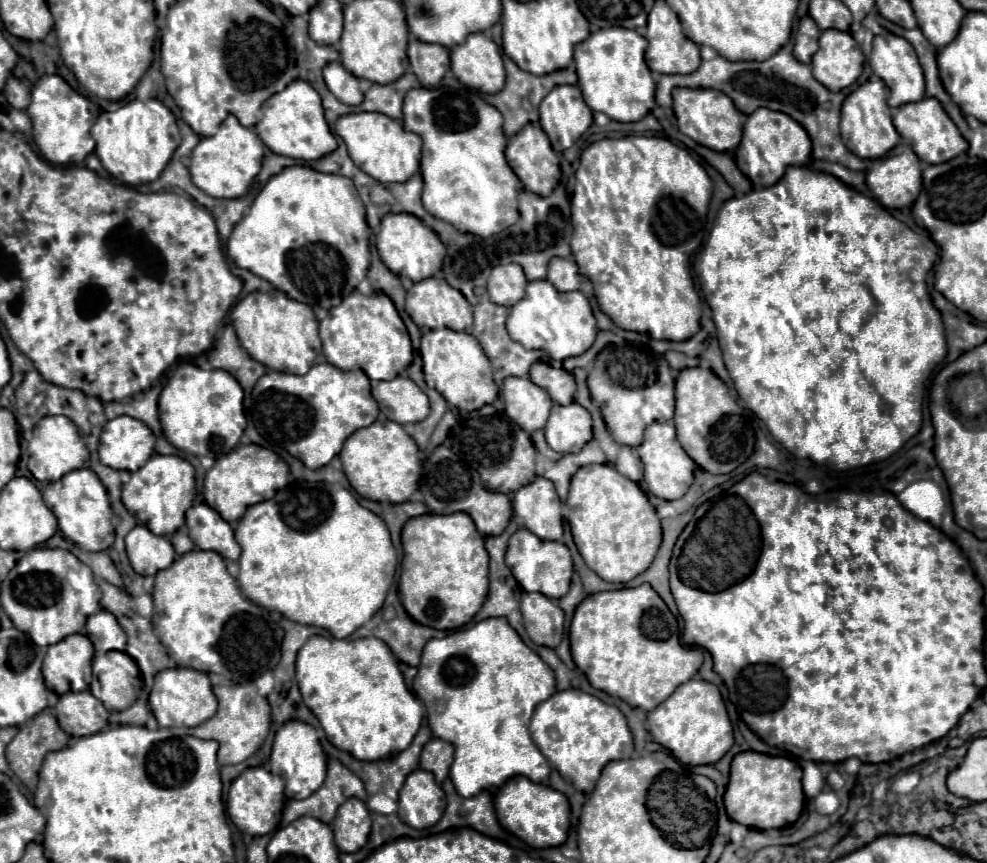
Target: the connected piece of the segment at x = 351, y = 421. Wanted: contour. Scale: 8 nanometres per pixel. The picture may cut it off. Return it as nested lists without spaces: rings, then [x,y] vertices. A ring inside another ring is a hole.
[[[320,363],[312,365],[312,369],[306,375],[290,375],[290,373],[280,373],[280,371],[270,371],[258,379],[252,391],[256,409],[262,417],[262,423],[266,425],[266,431],[270,439],[284,447],[292,457],[300,459],[308,469],[320,469],[330,463],[334,455],[340,453],[342,443],[362,427],[368,427],[376,421],[378,417],[378,403],[370,393],[370,379],[366,377],[364,371],[354,369],[354,371],[340,371],[338,367],[330,363]]]

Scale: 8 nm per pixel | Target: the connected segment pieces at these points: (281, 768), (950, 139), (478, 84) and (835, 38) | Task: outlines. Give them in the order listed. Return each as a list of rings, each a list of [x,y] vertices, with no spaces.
[[[288,721],[278,729],[272,745],[272,755],[270,755],[270,771],[274,775],[284,777],[286,783],[284,793],[288,799],[304,799],[310,797],[316,789],[320,789],[326,777],[326,755],[318,743],[312,725],[302,721]]]
[[[924,97],[922,101],[916,101],[912,105],[902,105],[900,109],[894,109],[894,111],[898,111],[892,117],[896,131],[900,133],[900,137],[906,145],[912,145],[914,153],[922,161],[926,161],[930,165],[938,165],[938,163],[944,163],[944,161],[958,157],[962,151],[968,149],[968,141],[960,135],[954,121],[942,109],[940,101],[936,101],[932,97]]]
[[[472,33],[450,53],[452,71],[460,83],[480,93],[498,93],[504,87],[506,73],[498,45],[484,33]]]
[[[826,29],[820,35],[820,49],[812,57],[814,77],[830,91],[850,87],[862,73],[864,55],[850,33]]]

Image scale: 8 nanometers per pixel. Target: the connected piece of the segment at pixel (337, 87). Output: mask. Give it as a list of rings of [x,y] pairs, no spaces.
[[[332,61],[324,67],[324,81],[328,89],[346,105],[360,105],[364,95],[358,87],[358,79],[348,73],[338,61]]]

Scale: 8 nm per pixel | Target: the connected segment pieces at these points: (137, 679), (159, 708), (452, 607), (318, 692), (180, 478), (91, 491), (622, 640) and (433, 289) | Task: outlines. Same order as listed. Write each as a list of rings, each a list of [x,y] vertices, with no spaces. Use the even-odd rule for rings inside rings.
[[[125,652],[98,653],[92,663],[92,674],[95,678],[90,691],[104,701],[108,711],[128,709],[138,699],[142,675],[138,665]]]
[[[174,667],[160,671],[150,691],[150,707],[160,727],[196,727],[216,713],[216,705],[218,701],[212,693],[208,675],[188,667]]]
[[[426,513],[410,519],[402,529],[402,573],[400,573],[400,597],[408,615],[434,629],[458,629],[472,621],[482,607],[488,593],[488,553],[484,549],[484,537],[478,533],[474,521],[466,513],[434,515]]]
[[[314,635],[298,651],[296,681],[308,709],[318,717],[328,741],[360,761],[396,757],[414,739],[424,705],[406,687],[390,647],[376,639],[334,639]]]
[[[152,455],[144,467],[132,473],[132,479],[122,487],[122,503],[156,535],[172,535],[184,525],[184,513],[190,509],[196,495],[194,467],[176,455]]]
[[[76,469],[72,473],[66,473],[60,481],[48,483],[42,495],[48,509],[56,515],[58,527],[64,537],[72,539],[86,551],[104,551],[112,545],[114,541],[112,509],[108,503],[106,489],[92,469]]]
[[[648,583],[632,587],[632,589],[618,589],[618,591],[588,595],[576,607],[568,637],[574,663],[578,665],[578,669],[586,673],[592,687],[602,689],[608,695],[618,697],[626,701],[628,705],[640,707],[644,711],[652,711],[656,705],[668,699],[678,685],[690,681],[698,673],[704,661],[704,655],[700,649],[682,647],[676,617],[670,613],[664,601],[660,601],[660,595]]]
[[[424,279],[414,283],[414,287],[406,293],[406,313],[412,317],[412,321],[418,327],[428,327],[428,329],[438,329],[438,327],[448,327],[454,331],[464,331],[472,327],[472,305],[468,299],[454,287],[450,287],[444,279]]]

